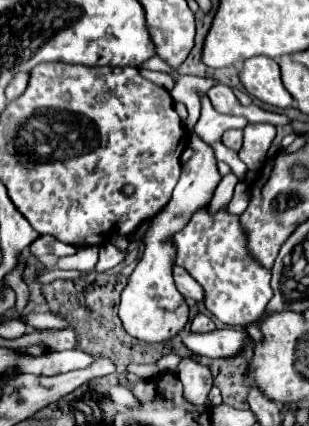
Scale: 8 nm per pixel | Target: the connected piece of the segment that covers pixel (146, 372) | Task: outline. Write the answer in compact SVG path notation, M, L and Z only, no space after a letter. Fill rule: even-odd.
M130 364L128 368L126 368L126 372L132 372L142 378L150 378L158 376L160 374L160 370L158 370L158 366L156 364Z

